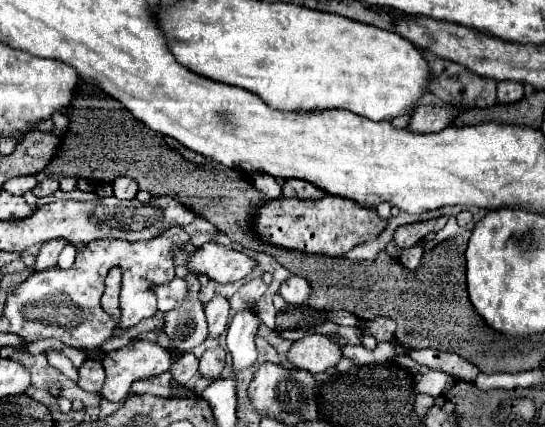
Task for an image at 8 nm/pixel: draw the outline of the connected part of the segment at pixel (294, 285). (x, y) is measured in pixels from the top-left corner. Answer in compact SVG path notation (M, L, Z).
M292 275L282 285L282 297L290 305L304 305L304 299L308 299L308 281L298 275Z

